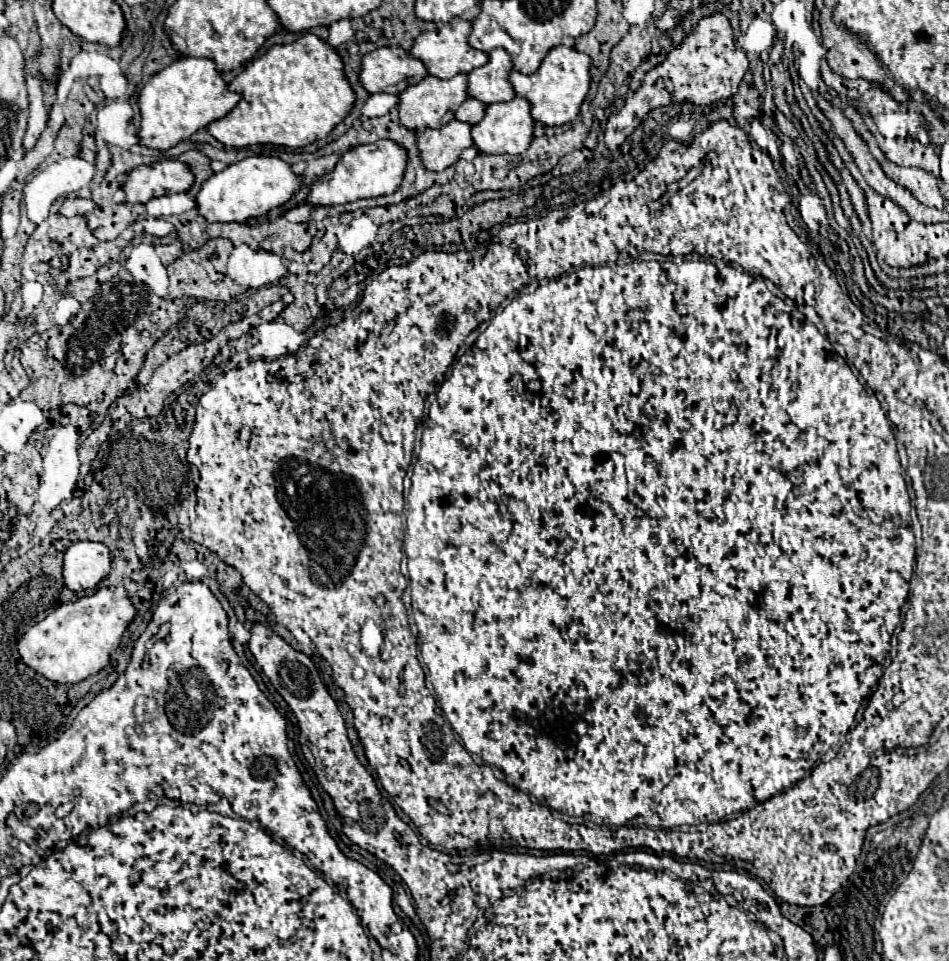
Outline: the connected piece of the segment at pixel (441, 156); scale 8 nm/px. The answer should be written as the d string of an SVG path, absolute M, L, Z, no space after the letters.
M452 120L446 126L436 128L426 128L416 134L418 142L418 152L422 166L426 170L444 170L452 164L458 162L458 154L464 148L472 146L472 136L470 128L464 122Z

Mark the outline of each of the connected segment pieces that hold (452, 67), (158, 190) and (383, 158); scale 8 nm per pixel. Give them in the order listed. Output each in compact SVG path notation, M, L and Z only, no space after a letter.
M452 18L448 24L444 24L442 28L434 30L434 32L422 32L416 40L414 40L414 46L408 50L408 54L412 58L418 58L424 62L428 74L436 76L436 78L442 78L442 80L448 80L460 72L470 72L474 68L480 68L488 62L488 54L486 52L480 52L480 50L474 50L468 46L468 34L472 30L472 24L466 22L466 20L460 20L460 18Z
M158 160L154 164L146 164L146 166L138 166L134 170L130 170L126 174L126 182L122 184L122 190L124 190L124 196L126 196L126 202L130 204L144 204L148 202L150 198L156 198L156 196L166 196L166 194L176 194L176 192L186 192L194 182L194 176L190 172L190 168L182 162L176 162L176 160Z
M378 140L374 144L356 146L340 156L334 170L320 176L314 182L312 190L306 196L306 204L312 208L348 204L360 198L374 198L382 194L392 194L398 190L402 182L402 174L406 168L406 150L392 140Z

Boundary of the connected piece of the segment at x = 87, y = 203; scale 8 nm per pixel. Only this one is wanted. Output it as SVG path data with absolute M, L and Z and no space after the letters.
M66 198L60 206L62 216L76 216L76 214L88 214L96 204L86 198Z

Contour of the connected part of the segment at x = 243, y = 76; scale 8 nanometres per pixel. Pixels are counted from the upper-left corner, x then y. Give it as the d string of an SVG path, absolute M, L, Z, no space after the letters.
M304 34L294 44L288 46L272 46L266 54L248 62L246 68L228 84L228 90L238 92L242 100L222 120L214 120L212 124L208 124L208 132L220 144L232 148L246 148L254 144L304 148L324 138L350 112L356 100L356 94L352 92L344 76L344 66L340 56L336 54L336 50L332 50L326 42L322 42L314 34Z

